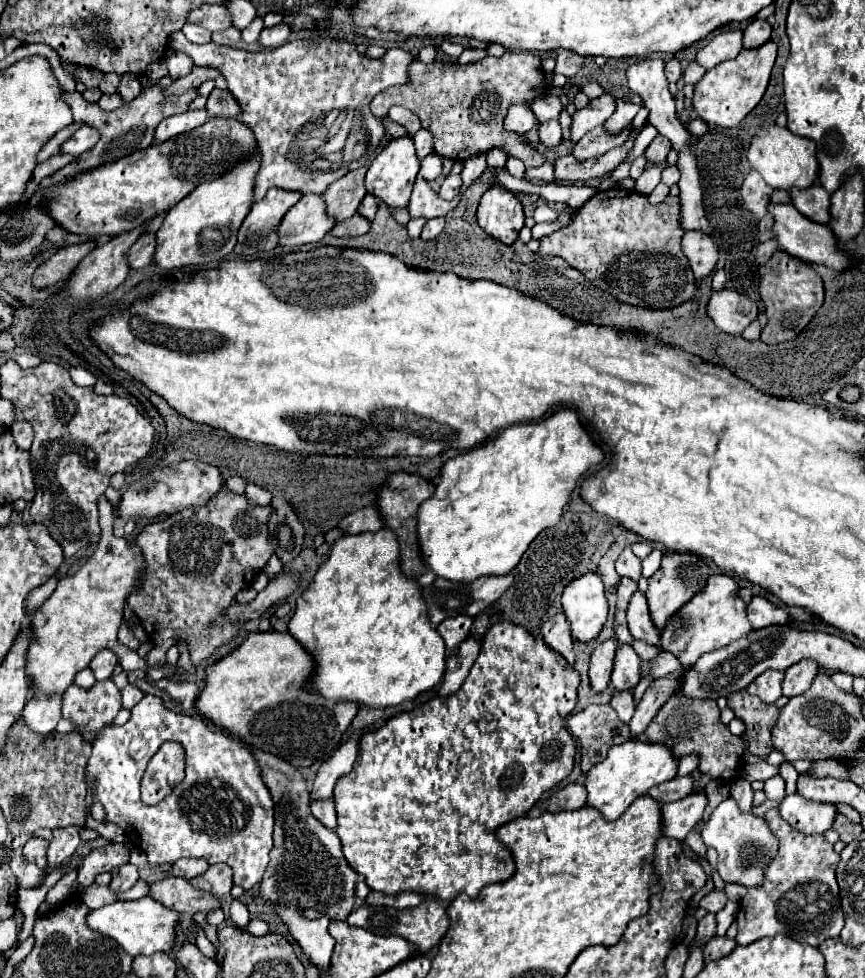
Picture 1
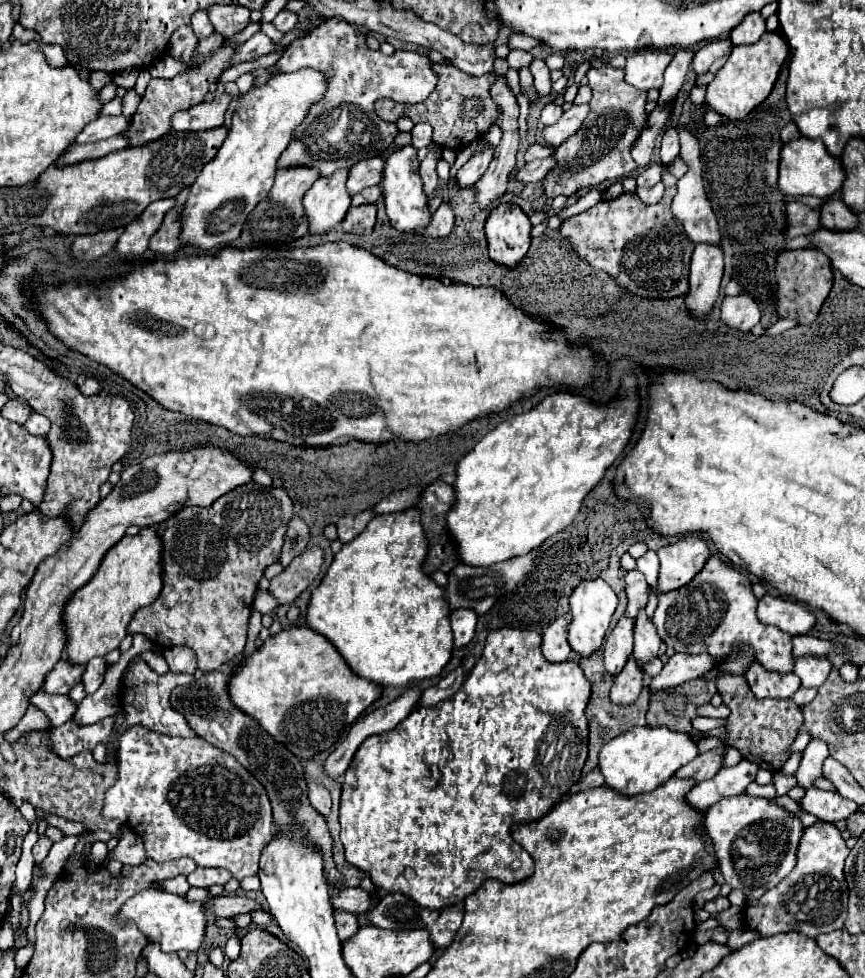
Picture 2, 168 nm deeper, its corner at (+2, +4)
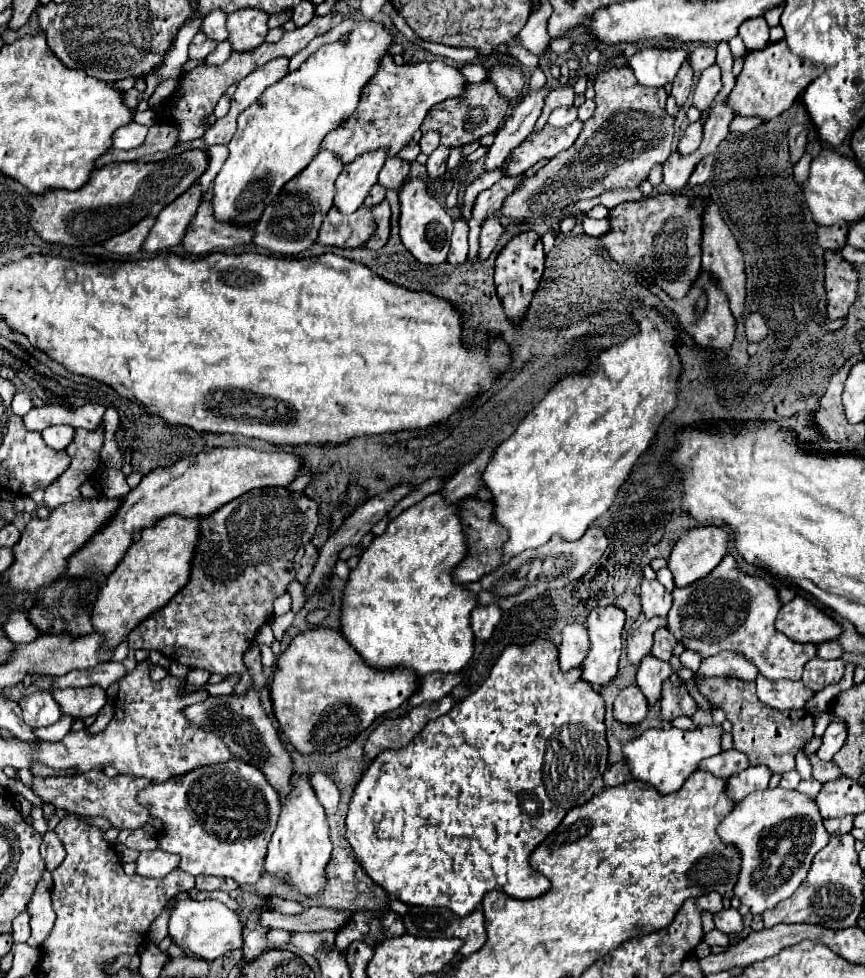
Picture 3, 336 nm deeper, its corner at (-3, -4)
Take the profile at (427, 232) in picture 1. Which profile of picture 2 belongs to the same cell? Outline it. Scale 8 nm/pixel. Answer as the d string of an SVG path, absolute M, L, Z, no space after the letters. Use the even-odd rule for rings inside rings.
M442 203L440 209L434 213L434 217L430 221L430 227L426 227L426 237L432 237L432 239L448 237L452 227L454 227L454 221L456 221L456 215L454 215L452 205Z

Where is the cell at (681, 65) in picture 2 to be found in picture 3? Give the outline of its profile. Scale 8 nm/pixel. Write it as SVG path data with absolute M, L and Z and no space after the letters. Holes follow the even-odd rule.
M707 45L697 47L695 51L689 53L689 63L691 63L691 69L693 71L699 71L701 73L705 67L709 67L709 65L715 63L715 49L711 49Z

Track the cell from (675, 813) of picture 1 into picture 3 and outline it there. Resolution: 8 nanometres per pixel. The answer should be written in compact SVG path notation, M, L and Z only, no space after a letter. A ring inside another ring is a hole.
M757 765L757 767L747 767L745 771L731 775L727 779L727 787L725 787L725 795L739 803L741 799L745 799L749 793L755 791L763 791L767 789L767 783L771 779L771 771L765 765Z

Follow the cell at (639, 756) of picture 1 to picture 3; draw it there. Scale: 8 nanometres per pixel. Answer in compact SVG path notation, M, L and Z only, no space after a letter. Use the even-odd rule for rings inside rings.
M709 725L697 727L695 731L681 731L677 727L649 729L623 745L623 759L633 779L653 785L661 795L669 795L677 791L693 771L697 771L699 761L721 753L719 743L721 743L719 729Z

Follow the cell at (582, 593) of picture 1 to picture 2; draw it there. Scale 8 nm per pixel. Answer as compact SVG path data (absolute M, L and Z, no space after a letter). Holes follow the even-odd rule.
M602 579L584 581L574 589L574 593L570 597L570 613L574 619L568 627L568 641L570 641L570 647L576 655L590 657L594 651L600 649L604 635L608 633L608 627L610 627L610 621L612 621L616 607L618 607L618 597L610 589L610 585L606 585Z

